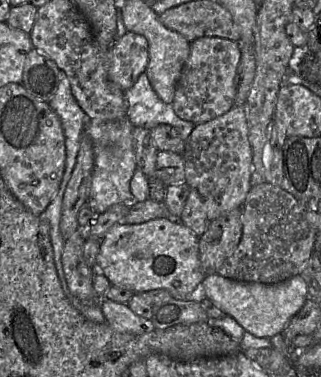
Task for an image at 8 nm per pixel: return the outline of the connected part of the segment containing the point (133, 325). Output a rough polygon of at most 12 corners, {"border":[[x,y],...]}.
{"border":[[101,298],[105,322],[119,332],[155,329],[128,304]]}

